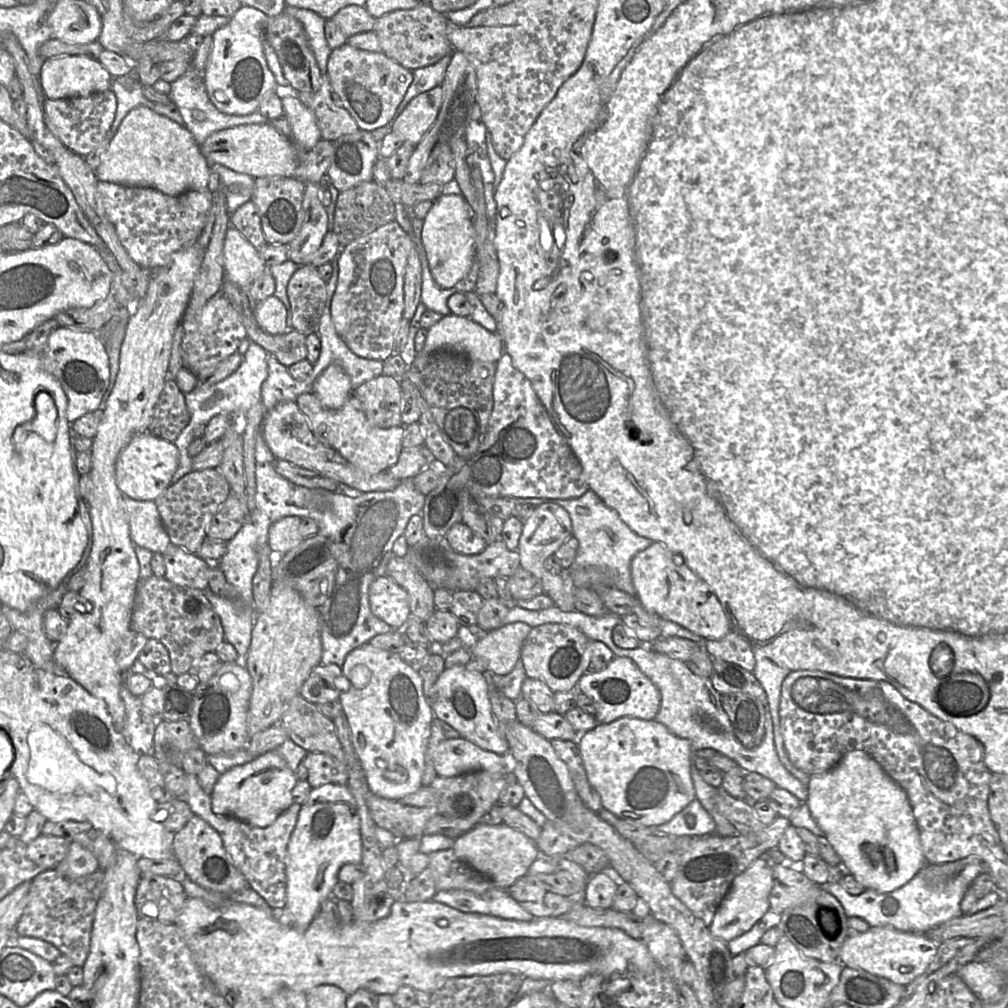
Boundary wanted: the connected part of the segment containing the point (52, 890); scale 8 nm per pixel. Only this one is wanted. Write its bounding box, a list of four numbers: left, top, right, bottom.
[14,869,104,966]

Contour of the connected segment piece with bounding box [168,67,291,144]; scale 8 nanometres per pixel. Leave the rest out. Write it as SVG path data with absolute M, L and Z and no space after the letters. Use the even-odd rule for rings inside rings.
M189 67L183 75L171 83L171 89L168 97L177 105L184 119L184 126L191 132L198 144L203 143L215 132L243 124L270 123L285 136L290 137L291 135L290 126L284 116L275 120L268 120L261 115L258 110L246 115L226 114L218 110L208 97L204 79L191 67Z

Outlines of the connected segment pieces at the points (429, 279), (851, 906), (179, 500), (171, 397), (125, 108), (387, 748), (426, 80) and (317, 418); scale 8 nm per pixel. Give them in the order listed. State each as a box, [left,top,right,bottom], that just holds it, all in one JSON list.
[[419,253,456,316],[822,856,985,933],[155,468,230,554],[148,379,190,442],[106,81,156,150],[338,643,434,800],[397,53,452,115],[296,393,405,475]]

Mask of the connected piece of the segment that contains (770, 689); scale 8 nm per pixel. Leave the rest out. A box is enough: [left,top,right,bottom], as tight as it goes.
[752,647,810,787]

